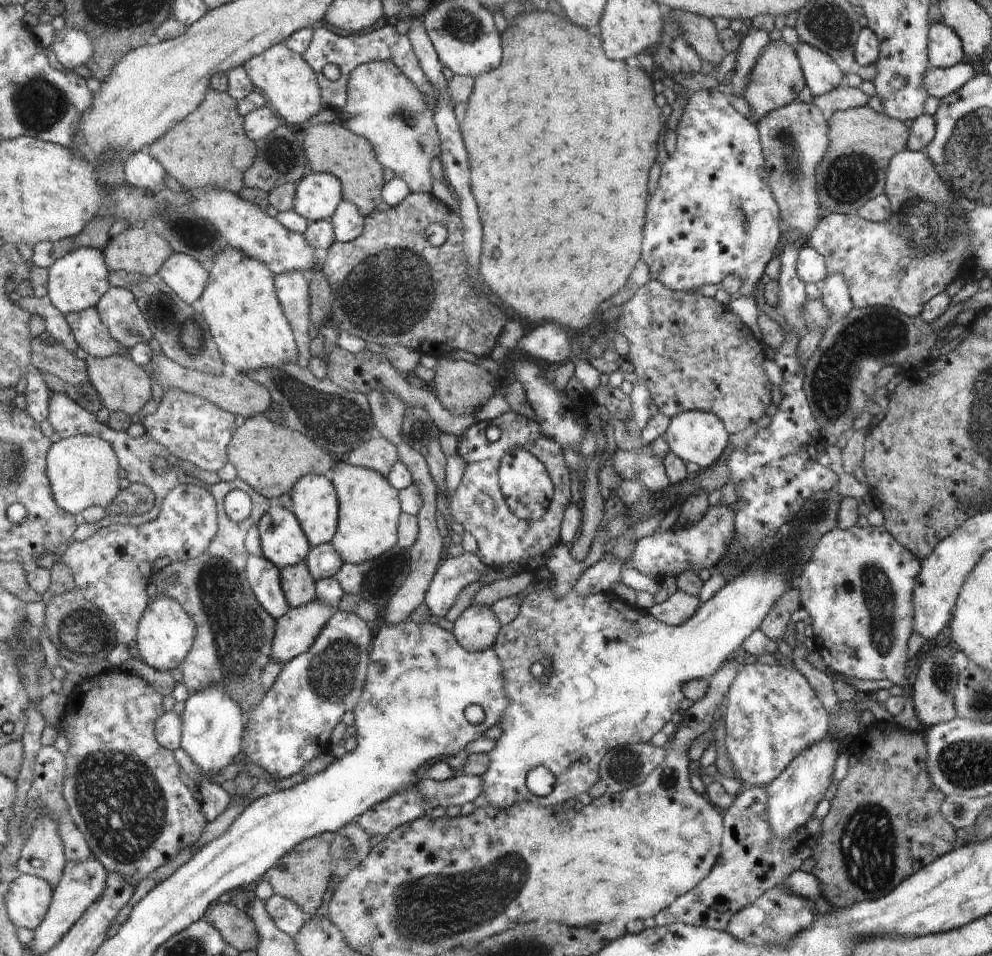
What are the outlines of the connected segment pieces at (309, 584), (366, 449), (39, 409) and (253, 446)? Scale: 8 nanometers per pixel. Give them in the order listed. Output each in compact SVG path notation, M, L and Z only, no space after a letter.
M306 562L282 567L279 569L279 573L290 608L307 605L309 602L316 600L313 575Z
M375 435L370 441L347 454L346 461L354 466L377 470L387 477L396 462L399 462L399 451L395 443Z
M32 367L27 376L26 389L28 410L39 423L51 415L51 400L54 394L42 372L43 370Z
M263 414L246 419L235 432L235 437L229 446L229 457L238 470L238 478L247 482L252 490L268 500L291 492L295 482L308 474L322 475L330 479L330 472L334 468L327 450L322 450L322 447L312 442L307 435L274 424Z

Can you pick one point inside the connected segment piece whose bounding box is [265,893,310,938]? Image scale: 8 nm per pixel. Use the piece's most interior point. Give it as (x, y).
(286, 915)

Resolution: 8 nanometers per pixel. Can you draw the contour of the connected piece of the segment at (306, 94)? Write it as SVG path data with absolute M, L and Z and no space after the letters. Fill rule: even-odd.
M284 42L252 57L243 67L256 90L267 97L268 105L270 104L276 116L282 116L286 122L292 124L302 124L310 116L318 114L321 90L319 82L316 82L317 74L303 55L287 47Z

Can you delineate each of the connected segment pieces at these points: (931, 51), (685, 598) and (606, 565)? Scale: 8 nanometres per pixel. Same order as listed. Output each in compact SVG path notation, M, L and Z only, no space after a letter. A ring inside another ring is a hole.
M935 23L931 26L930 45L927 54L930 66L947 69L962 60L960 37L946 23Z
M679 590L661 604L655 603L647 611L661 623L678 626L684 624L701 604L702 602L698 597L690 596Z
M610 553L605 555L593 566L587 568L574 588L581 594L596 594L612 591L612 584L620 582L623 562Z

